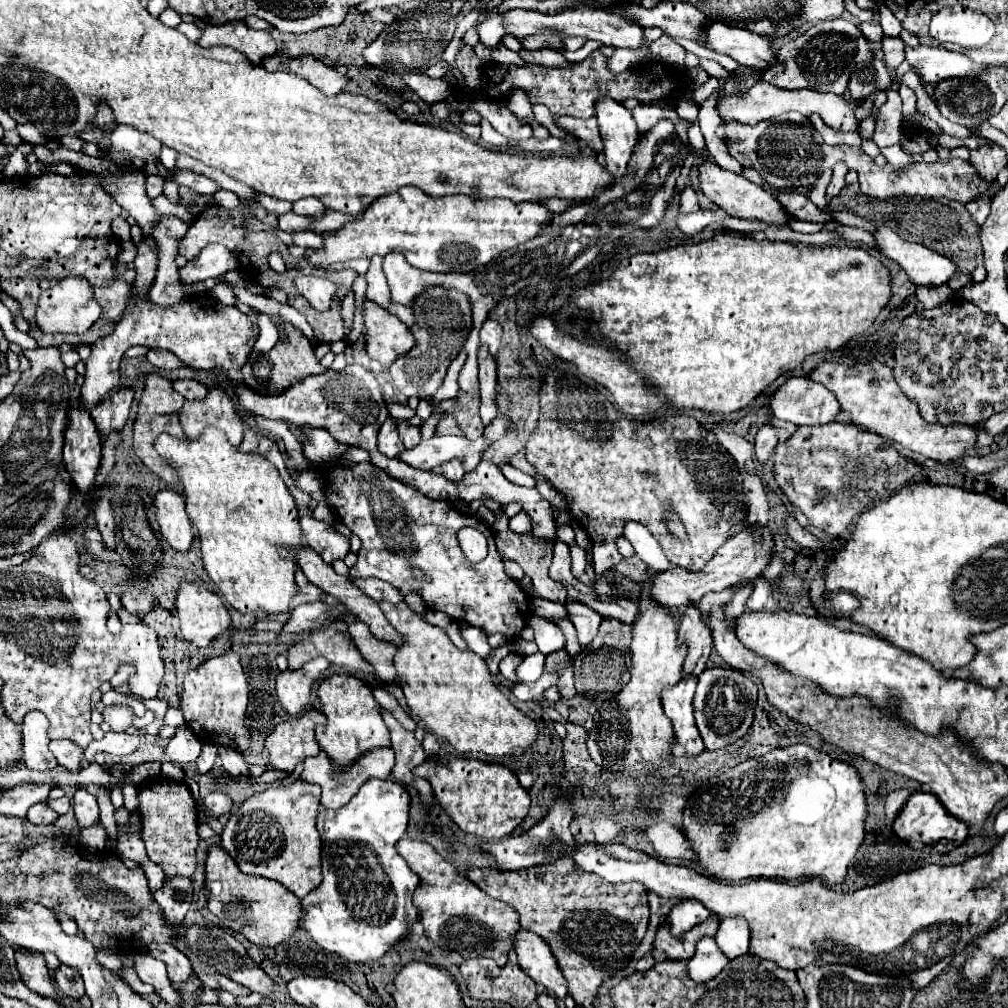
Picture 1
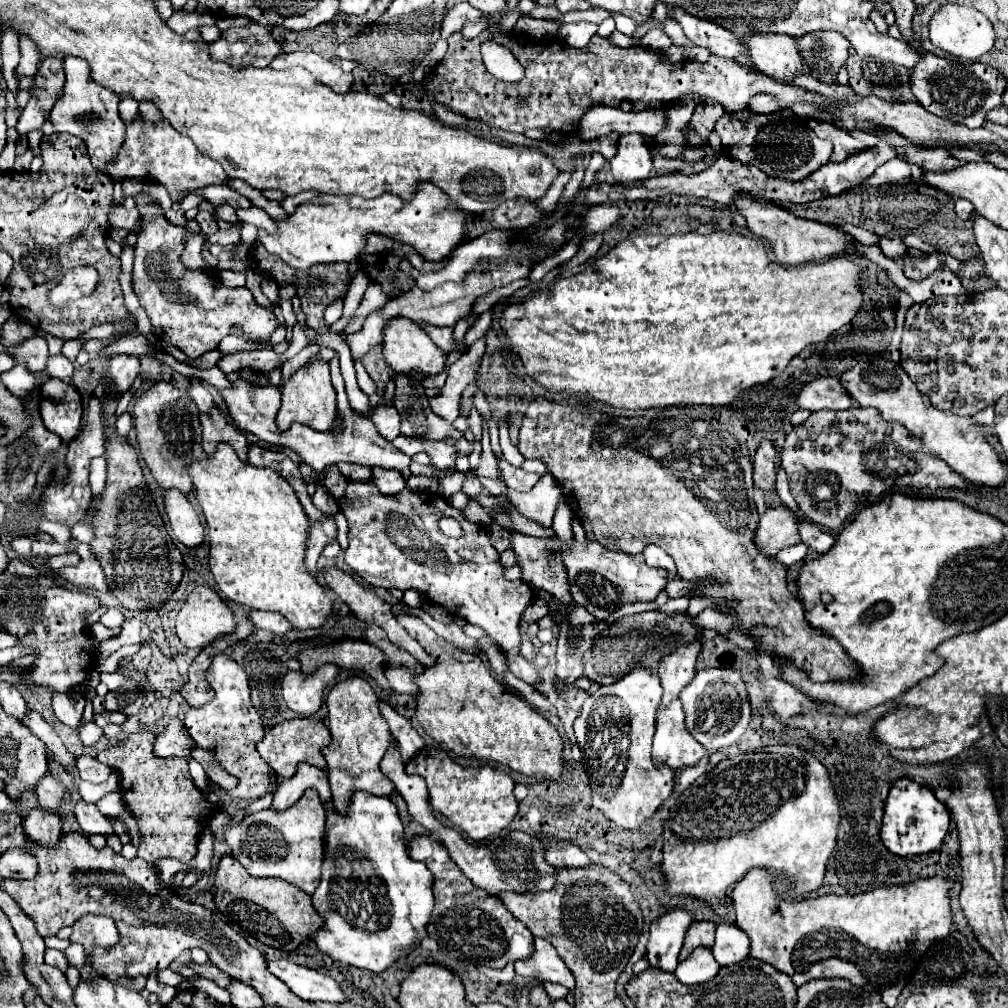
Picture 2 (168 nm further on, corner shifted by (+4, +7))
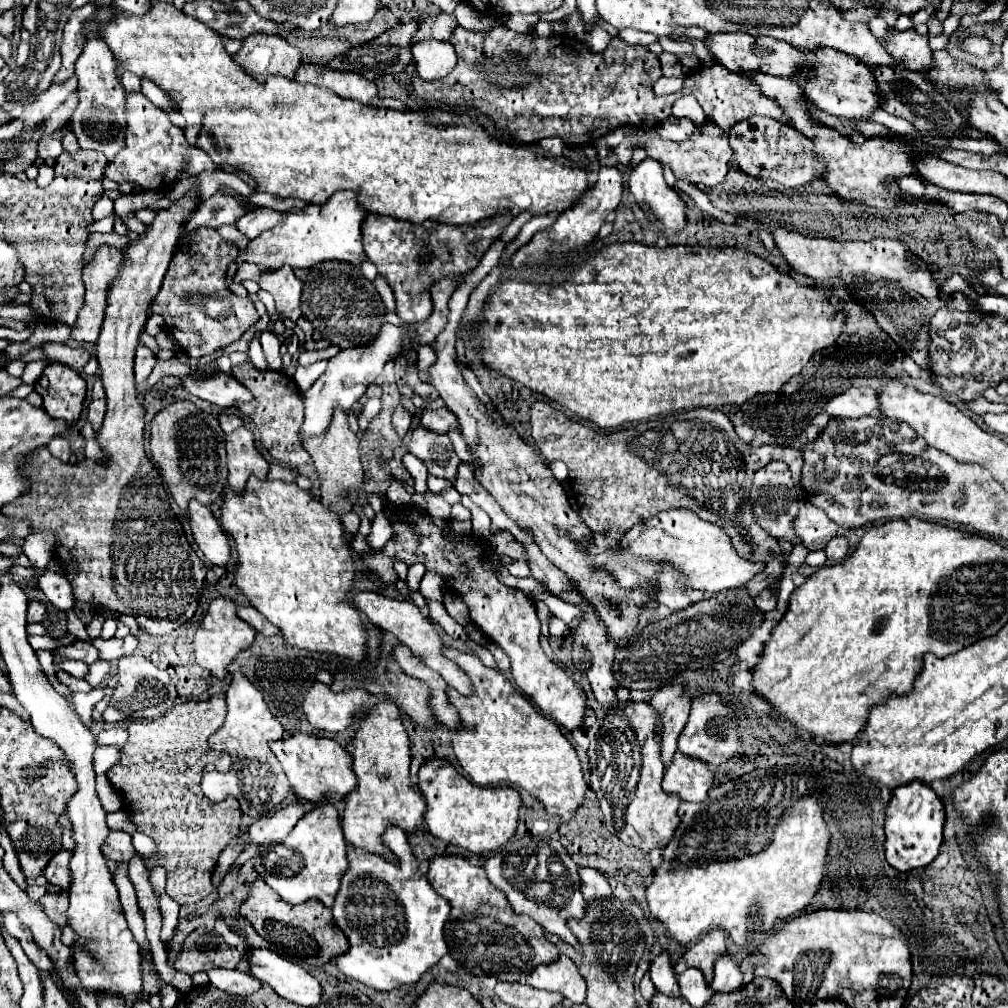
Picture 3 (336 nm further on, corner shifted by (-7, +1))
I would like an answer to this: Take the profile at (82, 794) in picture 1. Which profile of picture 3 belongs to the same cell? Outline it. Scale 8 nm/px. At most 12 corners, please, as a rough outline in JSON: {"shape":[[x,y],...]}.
{"shape":[[109,830],[103,854],[113,862],[135,856],[131,834]]}

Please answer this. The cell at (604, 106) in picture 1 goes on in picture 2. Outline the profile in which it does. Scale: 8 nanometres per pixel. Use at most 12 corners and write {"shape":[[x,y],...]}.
{"shape":[[624,134],[610,160],[618,184],[646,180],[652,156],[640,134]]}

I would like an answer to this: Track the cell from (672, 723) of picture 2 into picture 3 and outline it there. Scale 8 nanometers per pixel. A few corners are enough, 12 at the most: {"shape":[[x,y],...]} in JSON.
{"shape":[[675,754],[663,790],[703,802],[713,786],[707,762]]}

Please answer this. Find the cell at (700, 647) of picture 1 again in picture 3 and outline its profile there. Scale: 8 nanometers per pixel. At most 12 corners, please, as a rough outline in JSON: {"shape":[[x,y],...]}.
{"shape":[[681,684],[657,690],[651,706],[663,714],[665,768],[689,718],[691,698]]}

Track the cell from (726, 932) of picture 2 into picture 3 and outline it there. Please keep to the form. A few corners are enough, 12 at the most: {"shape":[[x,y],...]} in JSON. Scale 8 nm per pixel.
{"shape":[[725,952],[715,962],[715,992],[731,992],[753,980]]}

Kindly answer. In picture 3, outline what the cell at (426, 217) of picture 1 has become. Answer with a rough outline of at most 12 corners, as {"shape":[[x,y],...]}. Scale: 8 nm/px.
{"shape":[[351,190],[285,212],[237,264],[313,268],[367,260]]}

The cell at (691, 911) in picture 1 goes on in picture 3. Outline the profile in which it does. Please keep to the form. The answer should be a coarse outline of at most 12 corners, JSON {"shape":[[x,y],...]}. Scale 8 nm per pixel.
{"shape":[[669,950],[651,962],[649,974],[659,992],[679,996]]}

